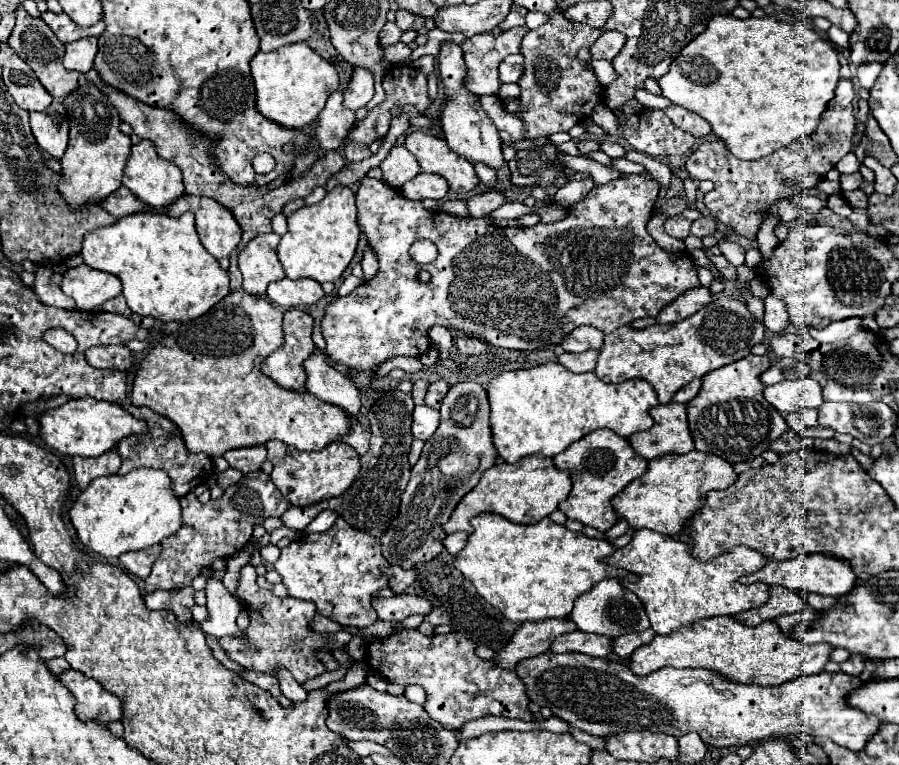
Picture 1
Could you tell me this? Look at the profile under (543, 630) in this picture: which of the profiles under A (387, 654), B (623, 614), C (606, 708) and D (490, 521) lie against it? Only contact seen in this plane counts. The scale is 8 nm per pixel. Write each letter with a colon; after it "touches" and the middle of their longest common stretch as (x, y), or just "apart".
A: touches (503, 667)
B: touches (573, 622)
C: touches (530, 657)
D: touches (544, 619)

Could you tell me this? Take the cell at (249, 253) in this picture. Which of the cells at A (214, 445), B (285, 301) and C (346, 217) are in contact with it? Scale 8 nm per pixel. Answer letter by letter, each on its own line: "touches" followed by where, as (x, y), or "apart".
A: touches (251, 293)
B: touches (271, 282)
C: touches (279, 258)

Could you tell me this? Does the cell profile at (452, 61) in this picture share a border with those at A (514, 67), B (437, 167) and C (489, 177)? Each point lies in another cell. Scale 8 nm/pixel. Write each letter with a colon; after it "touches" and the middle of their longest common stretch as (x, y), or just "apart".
A: apart
B: touches (456, 152)
C: touches (485, 165)

